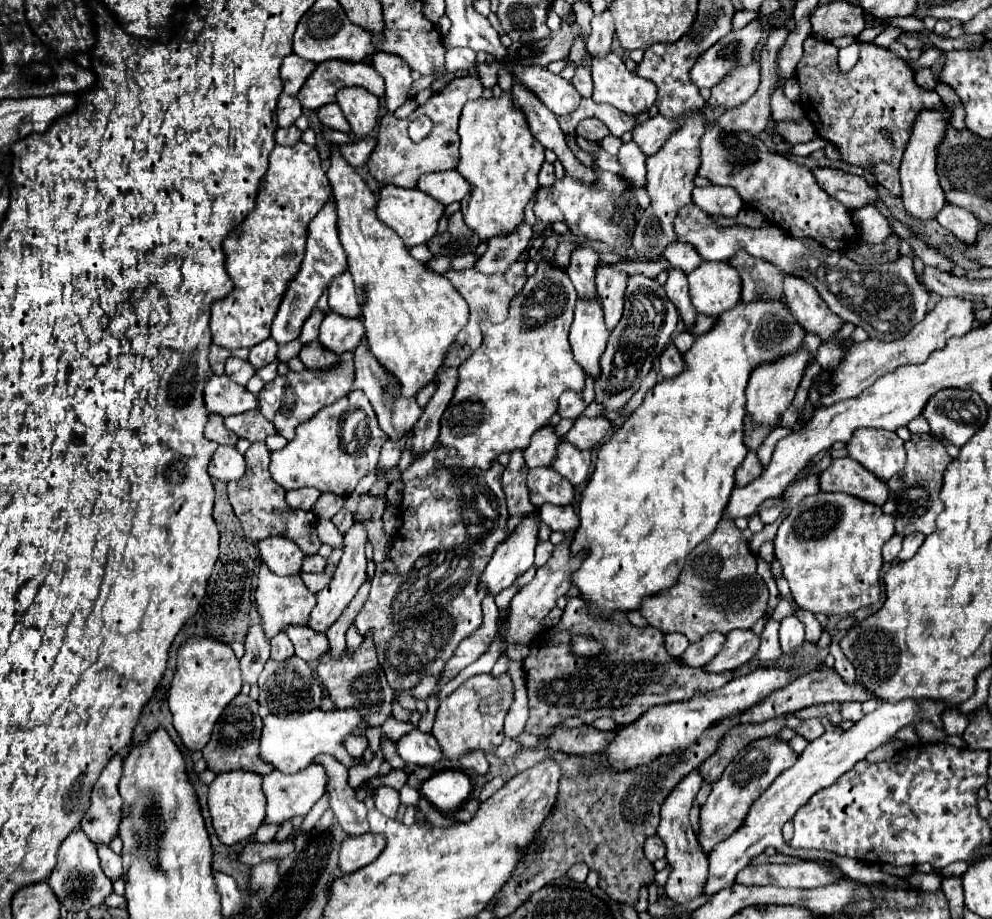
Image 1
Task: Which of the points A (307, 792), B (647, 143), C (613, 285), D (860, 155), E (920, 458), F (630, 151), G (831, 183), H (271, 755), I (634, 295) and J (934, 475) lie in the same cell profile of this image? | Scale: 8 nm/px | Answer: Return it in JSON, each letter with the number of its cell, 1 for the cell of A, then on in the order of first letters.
{"A":1,"B":2,"C":3,"D":4,"E":5,"F":6,"G":7,"H":8,"I":9,"J":5}

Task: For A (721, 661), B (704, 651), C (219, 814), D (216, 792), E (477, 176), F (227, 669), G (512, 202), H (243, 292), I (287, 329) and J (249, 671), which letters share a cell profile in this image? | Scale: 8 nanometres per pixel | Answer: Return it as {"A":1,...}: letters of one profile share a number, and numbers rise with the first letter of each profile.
{"A":1,"B":2,"C":3,"D":3,"E":4,"F":5,"G":4,"H":6,"I":7,"J":8}

